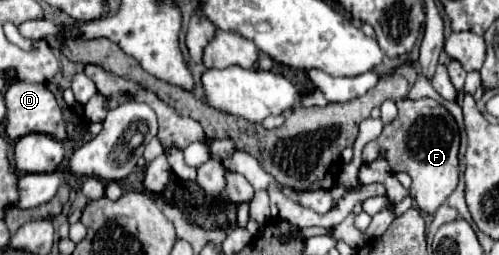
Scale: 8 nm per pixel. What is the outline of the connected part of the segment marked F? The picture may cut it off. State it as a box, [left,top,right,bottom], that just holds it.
[362,99,460,215]

